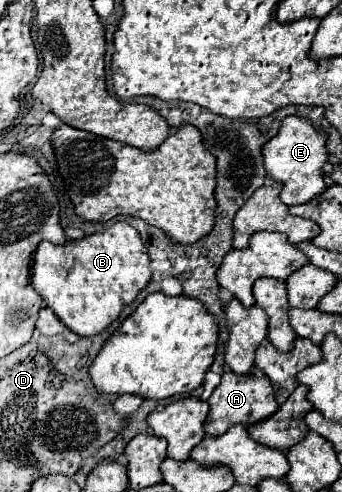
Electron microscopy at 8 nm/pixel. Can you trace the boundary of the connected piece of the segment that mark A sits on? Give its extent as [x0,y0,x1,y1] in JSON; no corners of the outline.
[205,372,279,436]

